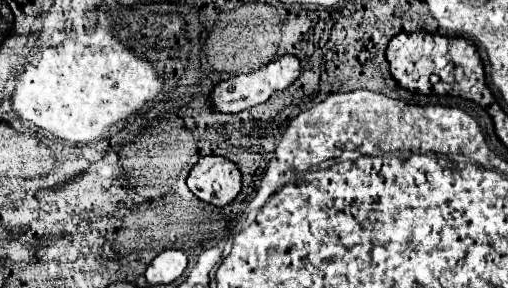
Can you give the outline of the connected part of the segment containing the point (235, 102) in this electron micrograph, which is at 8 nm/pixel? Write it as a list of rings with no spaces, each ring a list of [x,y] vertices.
[[[283,55],[281,59],[253,71],[253,73],[247,73],[247,75],[235,75],[227,81],[221,81],[217,83],[211,91],[209,91],[209,103],[213,107],[213,111],[219,111],[219,113],[239,113],[239,111],[245,111],[253,105],[259,105],[259,103],[265,103],[273,93],[277,91],[283,91],[287,89],[301,73],[301,61],[293,55]]]

